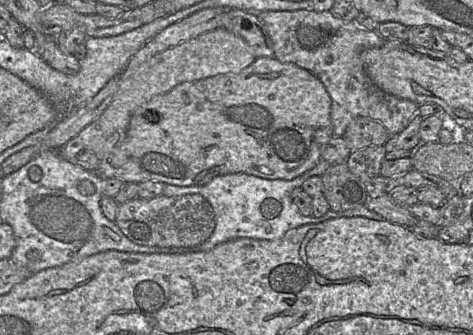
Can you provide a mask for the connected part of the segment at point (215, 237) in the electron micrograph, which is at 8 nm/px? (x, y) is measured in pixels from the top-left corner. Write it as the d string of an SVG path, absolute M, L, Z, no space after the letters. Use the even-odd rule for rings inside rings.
M321 159L314 168L292 180L268 180L244 173L219 175L203 185L175 186L166 184L162 194L172 197L198 194L211 205L215 216L215 228L204 242L192 247L192 249L197 249L197 252L208 251L218 244L237 238L271 241L299 226L321 223L328 218L342 217L342 212L331 210L320 217L304 216L300 214L290 197L291 191L301 187L306 178L314 175L321 176L329 166L327 161Z

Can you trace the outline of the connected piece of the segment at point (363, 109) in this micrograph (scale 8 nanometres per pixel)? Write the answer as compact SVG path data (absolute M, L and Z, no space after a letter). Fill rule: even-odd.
M263 11L257 13L273 43L273 56L283 63L293 63L314 74L325 86L331 98L333 135L343 137L347 126L356 117L379 121L390 136L400 133L417 115L419 106L408 99L391 95L377 87L366 74L361 53L384 43L376 30L367 30L353 21L345 21L330 11L317 12Z

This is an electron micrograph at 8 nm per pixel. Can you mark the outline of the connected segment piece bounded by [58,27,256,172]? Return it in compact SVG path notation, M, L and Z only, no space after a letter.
M224 27L215 28L195 38L155 54L137 69L123 69L111 103L77 136L58 149L59 155L72 164L95 172L100 162L125 138L135 111L152 97L163 94L183 82L191 82L218 74L239 73L255 60L247 43Z

